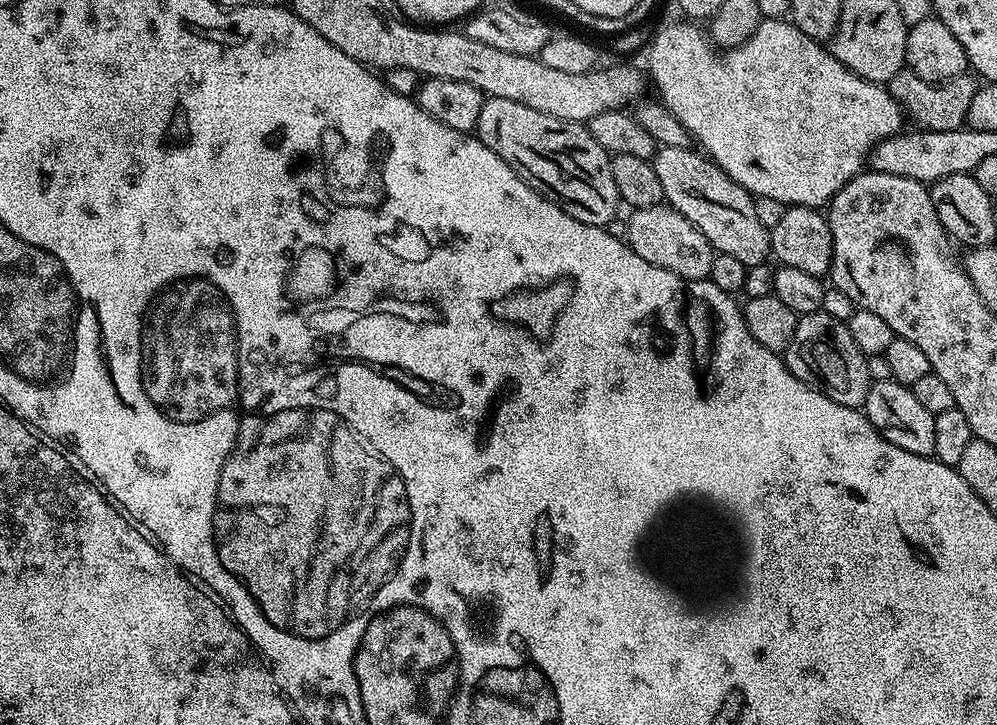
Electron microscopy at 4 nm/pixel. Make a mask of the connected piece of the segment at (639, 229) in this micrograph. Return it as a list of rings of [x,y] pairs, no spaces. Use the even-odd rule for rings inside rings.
[[[663,203],[649,208],[635,209],[631,215],[627,217],[626,242],[635,250],[638,258],[646,258],[646,262],[670,270],[685,282],[708,280],[714,255],[712,243],[682,213]]]

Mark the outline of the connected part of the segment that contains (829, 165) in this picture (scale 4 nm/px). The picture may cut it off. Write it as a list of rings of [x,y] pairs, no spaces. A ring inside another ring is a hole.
[[[761,19],[758,30],[749,40],[742,42],[737,48],[726,49],[713,43],[709,33],[705,29],[704,32],[700,29],[703,27],[692,22],[684,23],[688,24],[672,24],[669,28],[662,29],[660,33],[657,31],[651,37],[651,43],[646,48],[646,55],[648,54],[647,79],[650,81],[651,87],[652,84],[656,87],[655,95],[660,103],[668,107],[670,114],[674,114],[674,118],[678,118],[678,122],[682,122],[682,126],[686,126],[689,137],[695,143],[697,140],[701,144],[699,147],[702,149],[703,155],[707,156],[713,164],[717,164],[731,180],[738,182],[738,186],[751,192],[753,197],[774,198],[786,206],[819,209],[821,206],[827,205],[832,196],[838,194],[838,190],[845,188],[854,177],[865,171],[872,152],[883,140],[891,136],[899,136],[905,127],[906,113],[897,100],[888,93],[885,85],[862,78],[851,72],[846,66],[842,66],[842,62],[838,62],[838,58],[834,58],[832,51],[821,41],[808,37],[787,19]]]

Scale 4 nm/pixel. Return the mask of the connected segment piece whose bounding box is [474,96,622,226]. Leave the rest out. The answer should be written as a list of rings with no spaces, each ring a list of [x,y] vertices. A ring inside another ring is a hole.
[[[493,96],[485,99],[482,114],[478,114],[475,135],[494,150],[523,180],[538,194],[542,194],[550,202],[554,202],[566,214],[570,214],[578,222],[606,226],[617,219],[622,201],[618,194],[618,186],[614,186],[612,173],[612,157],[588,133],[584,124],[576,124],[572,120],[550,118],[550,114],[542,114],[542,110],[530,110],[530,106],[522,106],[522,102],[510,102],[510,98]]]

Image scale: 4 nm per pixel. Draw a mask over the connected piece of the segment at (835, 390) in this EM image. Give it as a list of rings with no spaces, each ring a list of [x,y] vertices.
[[[823,310],[800,316],[794,338],[790,338],[790,346],[782,353],[782,359],[794,378],[826,394],[826,398],[847,408],[863,409],[870,383],[868,357],[858,350],[845,321],[830,318]]]

